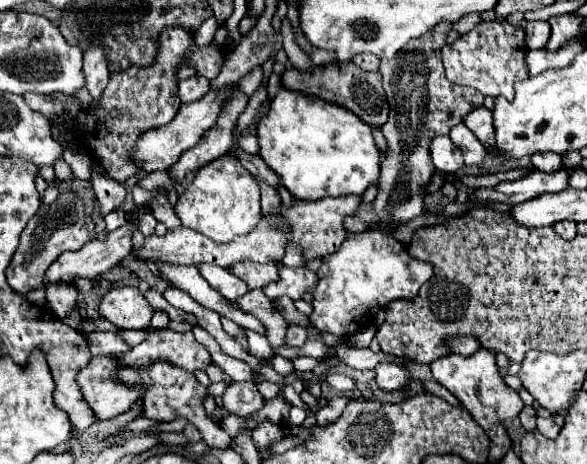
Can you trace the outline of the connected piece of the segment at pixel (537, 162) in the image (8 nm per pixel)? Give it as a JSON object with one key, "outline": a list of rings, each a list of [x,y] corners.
{"outline":[[[536,152],[532,156],[532,164],[542,172],[556,172],[562,168],[562,156],[556,152]]]}

